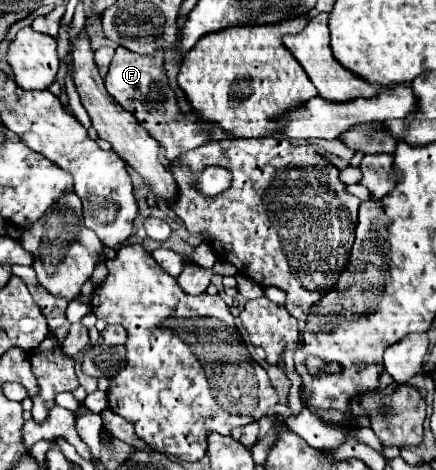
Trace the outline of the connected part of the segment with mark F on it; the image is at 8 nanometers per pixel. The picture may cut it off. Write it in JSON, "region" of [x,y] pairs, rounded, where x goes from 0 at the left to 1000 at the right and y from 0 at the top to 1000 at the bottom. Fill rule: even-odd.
{"region":[[[271,98],[239,174],[243,174],[243,191],[261,204],[261,213],[284,234],[307,243],[317,251],[317,260],[326,268],[335,268],[335,277],[349,285],[349,294],[367,302],[367,311],[381,319],[381,336],[390,345],[399,345],[417,323],[454,315],[454,311],[472,306],[477,298],[486,302],[486,298],[528,294],[528,285],[514,285],[505,272],[500,277],[495,272],[491,277],[459,272],[468,264],[459,260],[459,251],[445,251],[445,243],[413,243],[413,234],[404,226],[404,209],[399,209],[394,191],[385,187],[385,166],[381,166],[376,132],[372,132],[372,115],[358,115],[358,119],[330,115],[326,119],[326,115],[307,115],[298,106]],[[362,174],[372,174],[372,187],[349,183]]]}

